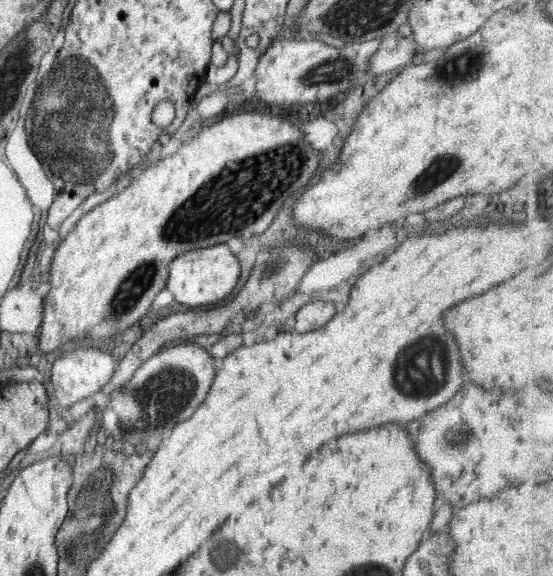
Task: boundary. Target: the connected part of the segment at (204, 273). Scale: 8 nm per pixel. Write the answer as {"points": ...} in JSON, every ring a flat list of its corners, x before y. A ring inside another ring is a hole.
{"points":[[226,243,208,246,208,248,194,249,180,254,170,264,167,289,174,296,176,304,186,306,204,306,220,302,230,295,240,278,240,263,237,256,230,251]]}

